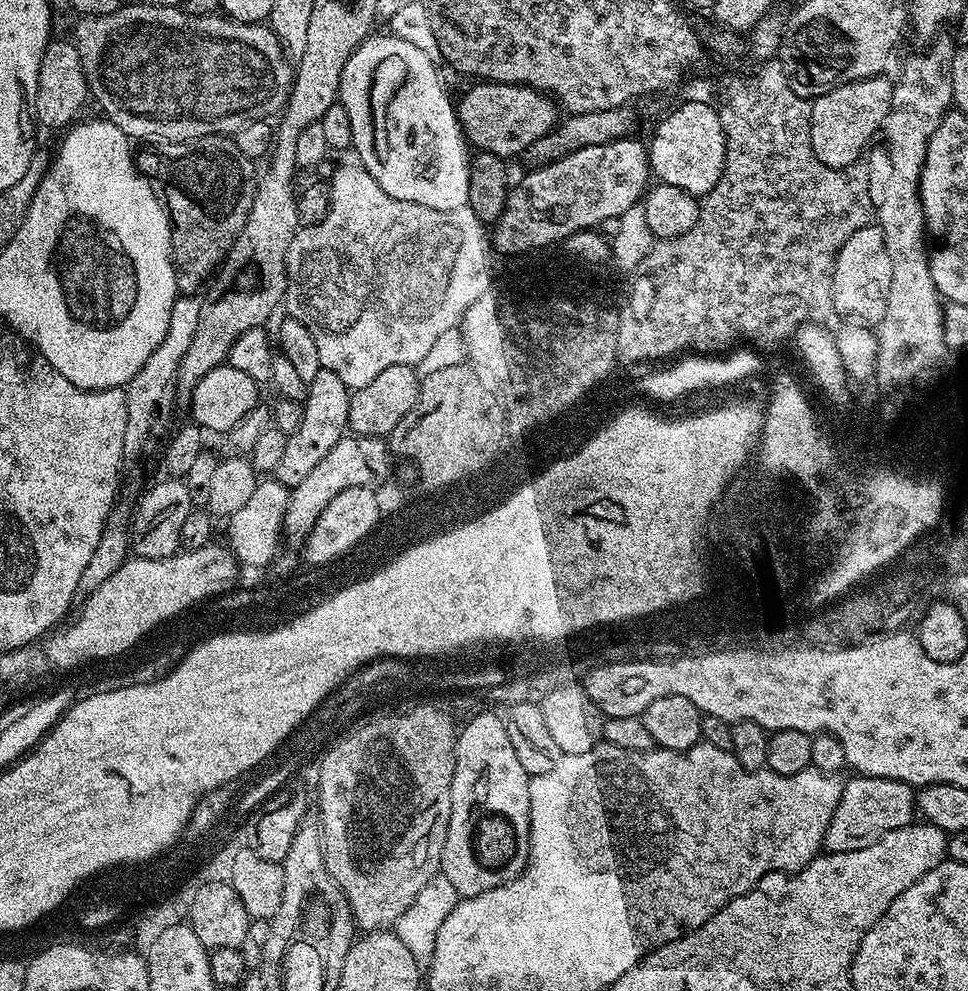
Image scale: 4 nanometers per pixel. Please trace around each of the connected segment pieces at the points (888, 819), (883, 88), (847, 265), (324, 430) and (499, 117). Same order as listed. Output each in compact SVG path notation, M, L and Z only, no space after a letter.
M863 774L853 777L852 781L849 779L845 783L842 798L837 802L834 814L830 818L830 826L826 826L823 847L828 852L862 850L878 842L878 838L890 834L890 830L898 830L914 820L918 796L913 785L894 778L878 778Z
M881 74L838 84L811 101L810 142L818 162L831 168L845 168L863 157L860 155L864 147L871 142L875 132L879 133L883 129L891 108L893 81L886 77Z
M873 222L862 230L858 230L858 234L854 234L854 238L850 238L850 242L846 242L842 250L838 250L836 260L832 264L832 306L837 313L840 311L844 316L853 316L856 319L853 321L876 326L886 314L889 289L890 265L886 254L886 243L883 231L876 222Z
M321 368L307 385L308 396L302 401L304 413L301 425L289 435L286 451L278 461L274 480L291 490L309 477L310 470L334 449L341 438L348 432L348 411L350 410L350 389L344 385L342 378L330 370Z
M476 82L472 89L461 100L455 101L456 116L460 127L464 129L467 143L473 149L481 152L492 152L496 156L511 158L519 152L527 153L532 143L551 132L558 124L558 105L550 96L536 88L528 88L525 84L494 84L491 82Z

